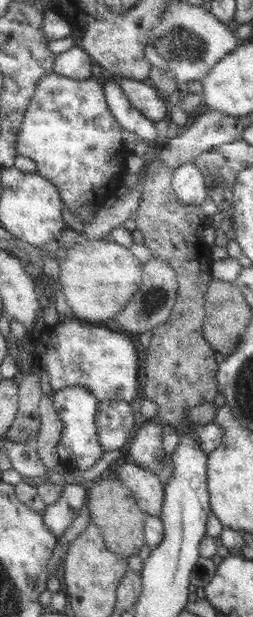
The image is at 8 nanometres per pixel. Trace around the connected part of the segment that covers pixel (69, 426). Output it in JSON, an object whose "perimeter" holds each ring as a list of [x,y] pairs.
{"perimeter":[[[69,387],[53,393],[52,400],[64,425],[62,440],[58,442],[58,454],[61,462],[69,469],[69,472],[92,468],[106,452],[100,443],[99,428],[96,422],[100,408],[99,398],[86,388]]]}

